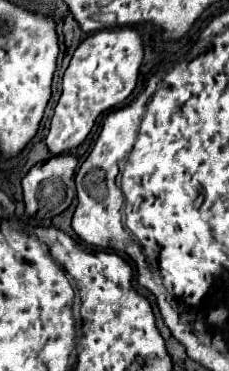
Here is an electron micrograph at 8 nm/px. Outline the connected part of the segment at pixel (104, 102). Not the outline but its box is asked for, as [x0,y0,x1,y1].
[45,27,143,155]

